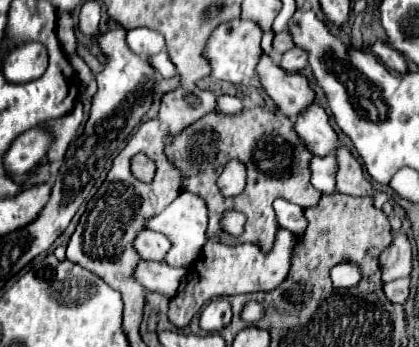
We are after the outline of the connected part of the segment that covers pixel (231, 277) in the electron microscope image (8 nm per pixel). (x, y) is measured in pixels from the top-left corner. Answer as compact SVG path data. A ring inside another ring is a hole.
M283 228L275 236L275 246L267 254L263 254L263 250L259 250L259 246L255 246L253 242L245 242L245 244L237 244L237 246L225 246L225 244L219 244L215 240L209 240L203 246L201 256L195 260L195 264L191 266L189 276L187 276L189 278L187 284L191 286L193 296L176 297L176 303L170 303L169 306L169 320L175 326L183 328L191 322L194 315L201 311L205 302L211 298L273 290L287 276L293 242L295 242L295 234L291 234L289 230L283 230Z

